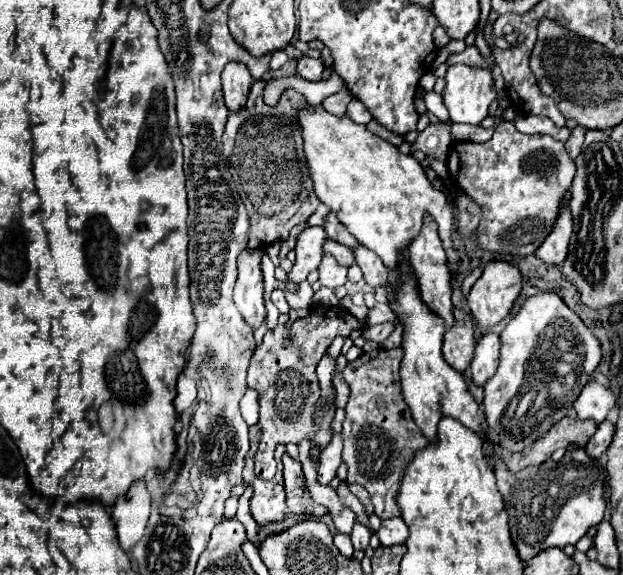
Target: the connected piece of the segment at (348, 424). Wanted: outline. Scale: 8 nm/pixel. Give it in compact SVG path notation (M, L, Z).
M400 347L362 353L356 361L348 363L342 373L352 391L346 405L346 419L342 427L342 435L344 435L342 459L348 465L346 481L360 483L370 493L372 505L380 519L390 519L400 515L396 495L406 465L412 461L416 451L428 445L426 437L412 421L410 409L402 395L400 373L398 373L402 355L404 351Z

